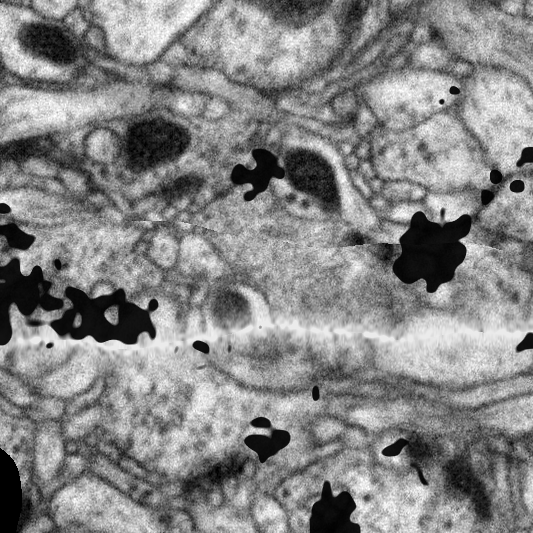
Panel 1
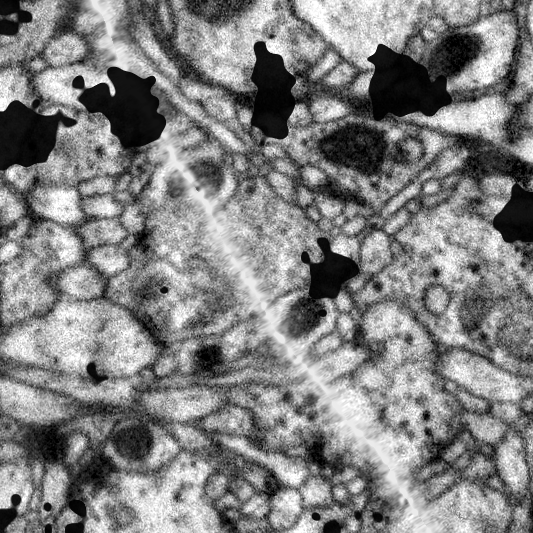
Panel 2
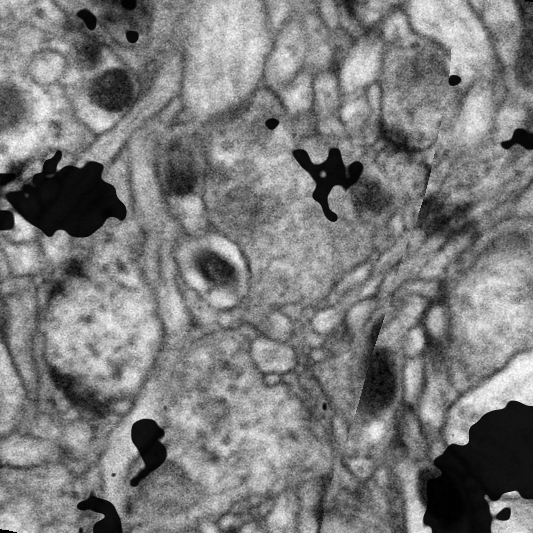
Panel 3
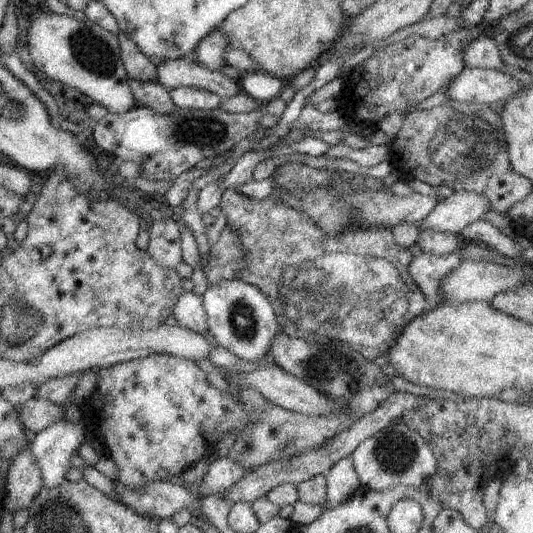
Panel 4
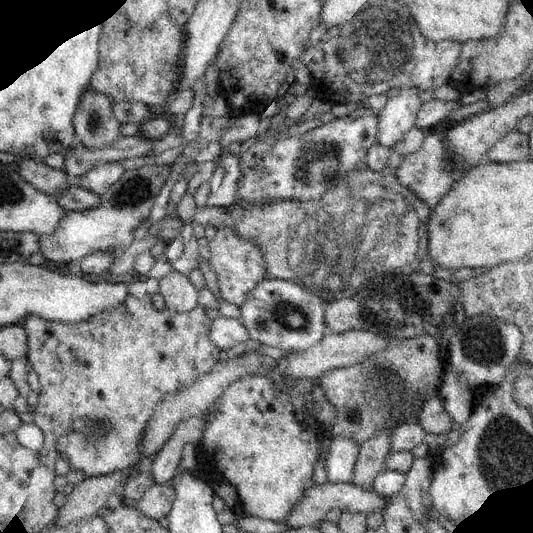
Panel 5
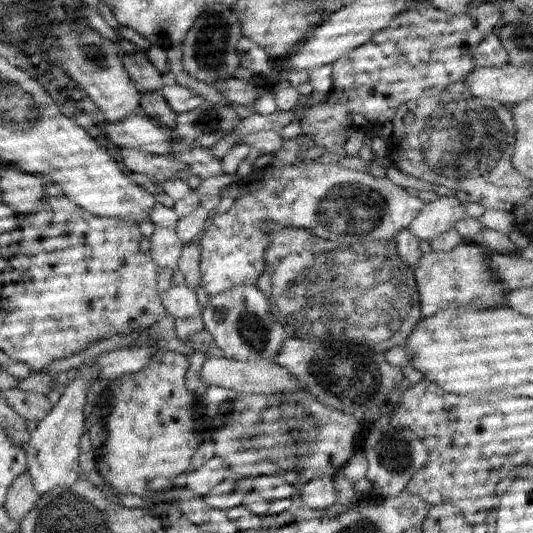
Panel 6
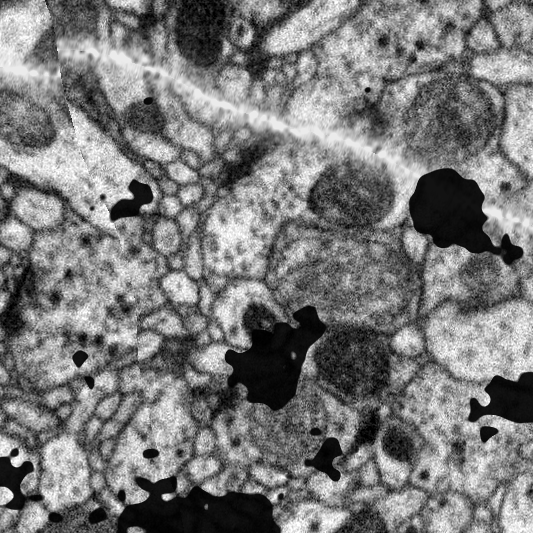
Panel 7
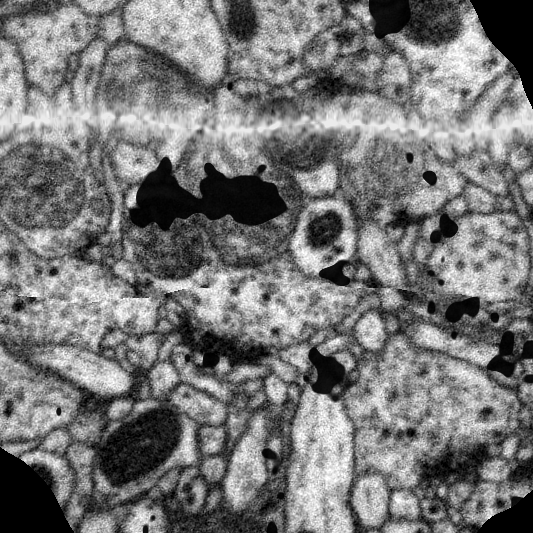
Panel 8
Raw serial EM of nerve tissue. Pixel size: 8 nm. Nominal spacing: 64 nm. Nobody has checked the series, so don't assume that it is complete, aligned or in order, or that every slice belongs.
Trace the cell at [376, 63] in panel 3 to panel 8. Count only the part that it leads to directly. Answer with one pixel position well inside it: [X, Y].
[133, 165]

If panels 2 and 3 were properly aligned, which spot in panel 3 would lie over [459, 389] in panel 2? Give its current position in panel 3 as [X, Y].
[120, 415]

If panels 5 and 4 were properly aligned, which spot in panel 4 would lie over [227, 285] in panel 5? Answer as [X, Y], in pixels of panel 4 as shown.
[211, 265]

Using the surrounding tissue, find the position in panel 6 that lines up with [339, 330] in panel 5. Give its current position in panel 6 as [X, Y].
[281, 363]

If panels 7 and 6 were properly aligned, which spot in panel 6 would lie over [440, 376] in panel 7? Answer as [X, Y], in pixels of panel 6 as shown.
[436, 388]

